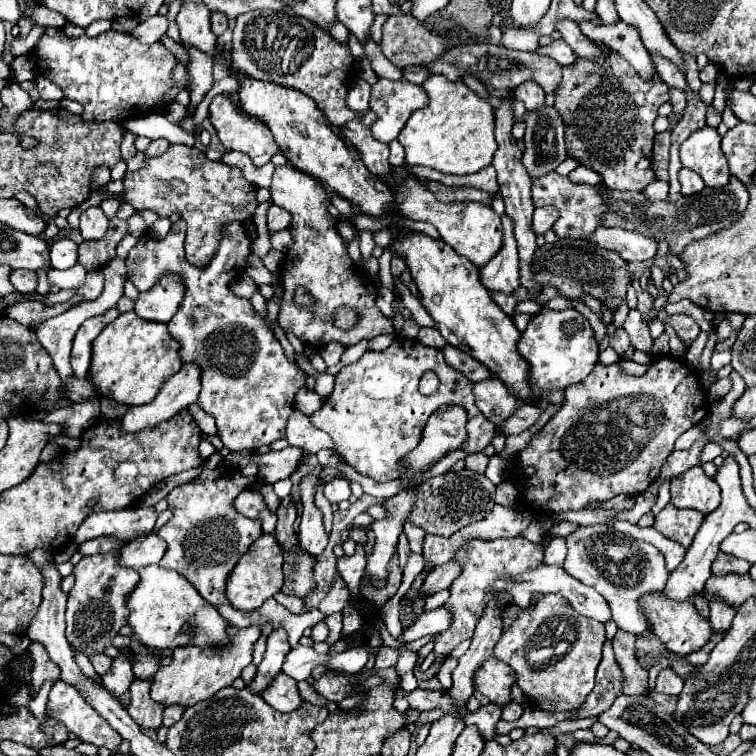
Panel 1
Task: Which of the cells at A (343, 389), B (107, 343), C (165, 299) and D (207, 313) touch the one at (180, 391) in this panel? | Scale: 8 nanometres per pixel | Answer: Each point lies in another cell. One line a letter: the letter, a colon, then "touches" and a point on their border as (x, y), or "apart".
A: apart
B: touches (159, 389)
C: apart
D: touches (200, 376)

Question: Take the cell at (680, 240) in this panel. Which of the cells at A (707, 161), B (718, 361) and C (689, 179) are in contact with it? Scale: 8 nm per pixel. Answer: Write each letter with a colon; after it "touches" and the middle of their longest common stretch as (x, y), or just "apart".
A: touches (722, 186)
B: apart
C: touches (694, 193)

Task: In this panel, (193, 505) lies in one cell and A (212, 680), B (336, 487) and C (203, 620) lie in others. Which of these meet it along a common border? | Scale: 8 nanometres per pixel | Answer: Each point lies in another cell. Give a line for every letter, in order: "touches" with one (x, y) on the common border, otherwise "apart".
A: touches (246, 626)
B: apart
C: touches (197, 591)

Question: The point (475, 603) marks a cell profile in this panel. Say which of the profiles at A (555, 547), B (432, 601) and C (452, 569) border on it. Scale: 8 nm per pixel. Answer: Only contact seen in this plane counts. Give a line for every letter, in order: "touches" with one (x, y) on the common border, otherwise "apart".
A: touches (543, 555)
B: touches (448, 596)
C: touches (460, 572)

